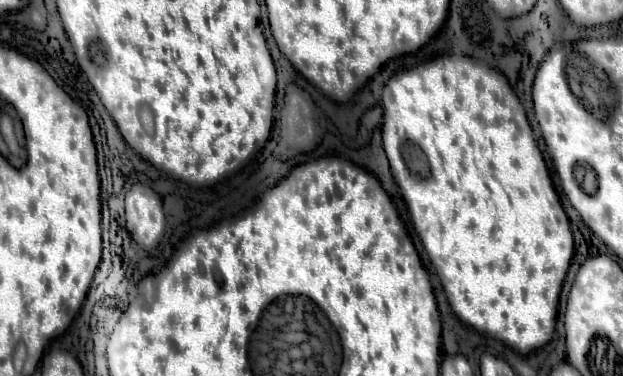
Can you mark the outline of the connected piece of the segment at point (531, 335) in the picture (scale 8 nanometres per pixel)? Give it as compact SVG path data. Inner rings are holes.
M450 53L446 57L442 55L442 57L436 57L436 59L424 61L424 63L416 65L416 67L402 69L402 71L394 73L388 79L386 87L384 87L382 105L384 119L382 142L384 149L386 149L386 155L388 155L388 161L390 161L390 167L392 167L394 181L398 183L398 187L402 191L402 197L404 197L404 201L408 205L414 229L420 235L420 239L424 243L424 249L426 249L436 273L440 275L442 287L444 287L446 297L448 297L448 301L452 305L452 311L458 315L458 319L462 323L468 323L474 329L478 329L482 333L488 333L490 337L498 337L508 347L512 347L512 349L516 349L520 353L528 353L528 351L532 351L536 347L546 345L550 341L552 333L554 333L558 295L560 295L562 281L566 277L566 271L568 271L568 265L570 265L570 259L572 259L572 253L574 253L574 237L572 237L572 231L570 231L570 221L568 221L568 217L566 217L566 213L562 209L562 203L560 203L560 199L558 199L558 195L554 191L550 173L546 169L542 153L540 153L540 149L536 145L536 139L532 135L532 127L528 123L526 111L524 111L518 95L510 87L508 79L500 71L496 71L494 67L490 67L486 63L480 63L480 61L476 61L476 59L468 57L468 55ZM406 141L416 143L426 153L428 165L430 165L430 175L428 177L412 173L408 169L408 165L404 163L400 147Z

